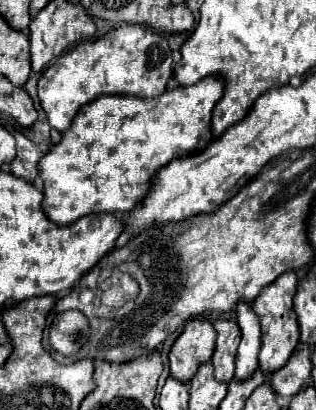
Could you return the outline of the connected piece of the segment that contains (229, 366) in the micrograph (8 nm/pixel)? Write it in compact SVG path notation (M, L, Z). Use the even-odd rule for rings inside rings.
M215 320L213 326L217 330L217 344L211 360L215 366L215 380L231 382L235 372L235 356L241 342L241 330L237 322L231 320Z

